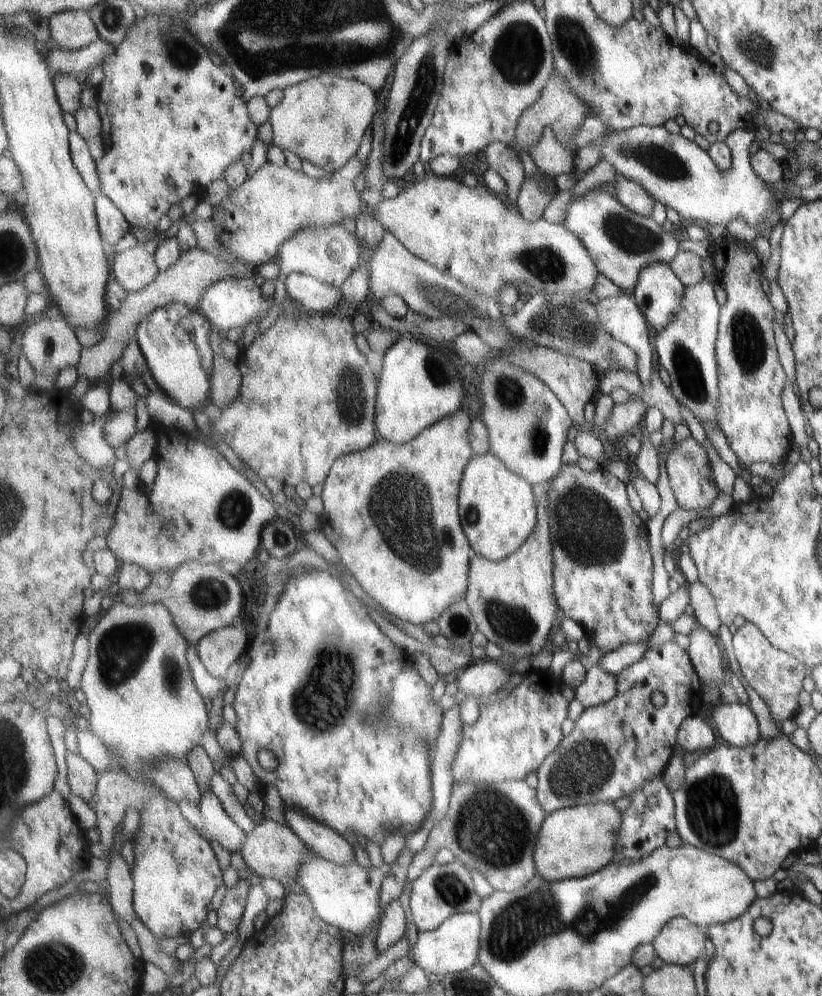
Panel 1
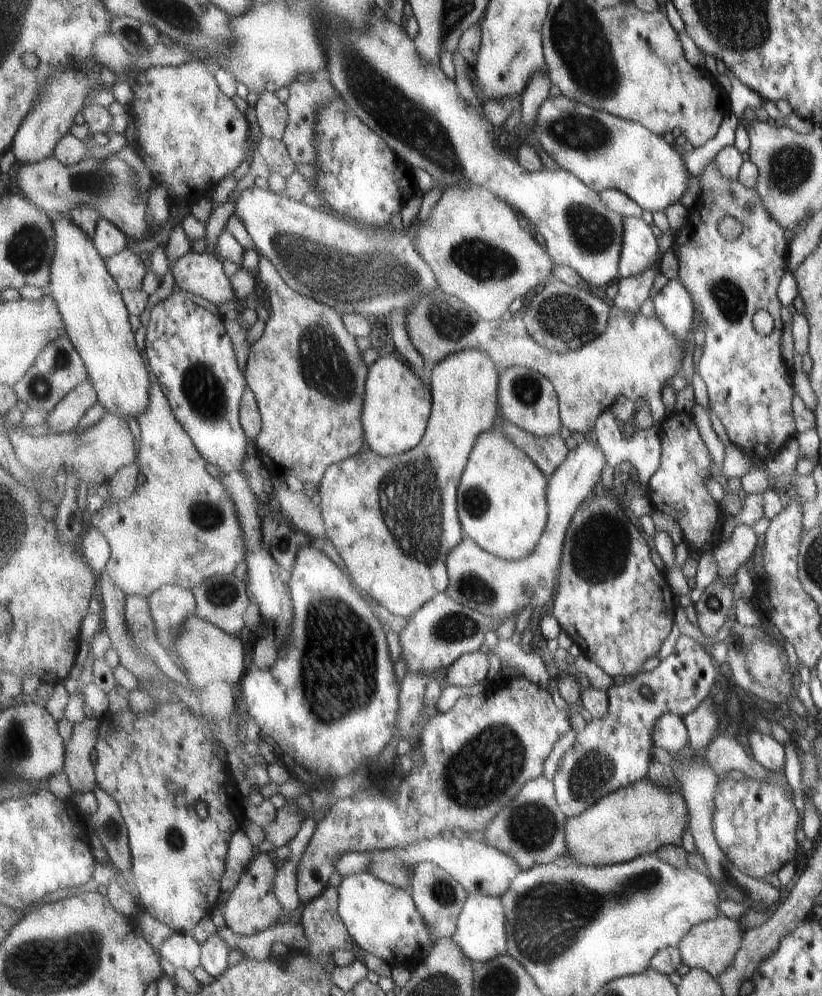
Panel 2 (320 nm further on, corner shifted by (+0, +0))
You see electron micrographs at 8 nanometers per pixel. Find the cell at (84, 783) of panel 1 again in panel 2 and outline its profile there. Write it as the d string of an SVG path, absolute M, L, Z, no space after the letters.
M85 718L73 724L73 736L66 742L63 764L63 772L72 792L85 793L97 787L95 766L89 759L97 736L98 726L95 718Z

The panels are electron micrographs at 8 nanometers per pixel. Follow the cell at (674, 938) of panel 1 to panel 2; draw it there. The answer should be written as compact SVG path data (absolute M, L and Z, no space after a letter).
M721 915L715 920L708 920L693 927L678 944L685 964L691 969L705 969L718 979L735 959L736 952L740 948L744 930L739 928L738 923L738 921Z

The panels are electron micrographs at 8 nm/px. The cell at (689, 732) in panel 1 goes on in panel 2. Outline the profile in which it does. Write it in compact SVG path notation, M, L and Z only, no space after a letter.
M678 713L664 714L657 722L652 734L656 746L669 753L680 753L690 742L690 734L684 718Z

